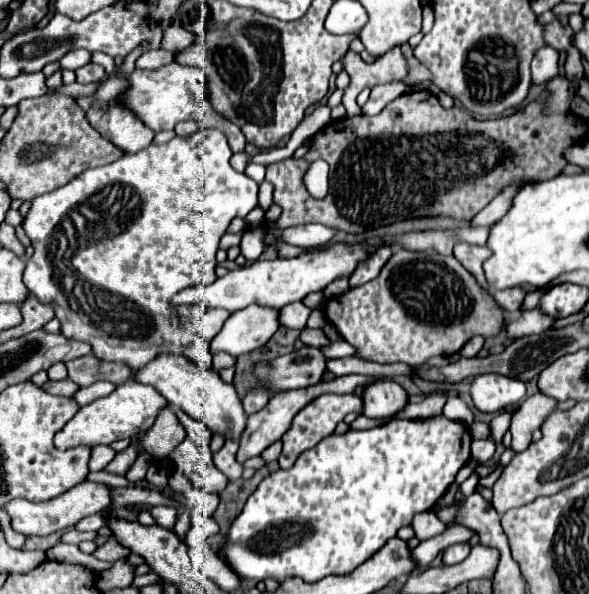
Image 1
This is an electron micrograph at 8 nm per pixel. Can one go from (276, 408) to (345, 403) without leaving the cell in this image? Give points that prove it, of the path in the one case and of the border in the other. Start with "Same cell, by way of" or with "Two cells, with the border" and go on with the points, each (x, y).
Two cells, with the border (281, 440), (282, 436), (291, 428), (296, 414), (312, 400), (329, 393), (347, 394), (358, 391)

